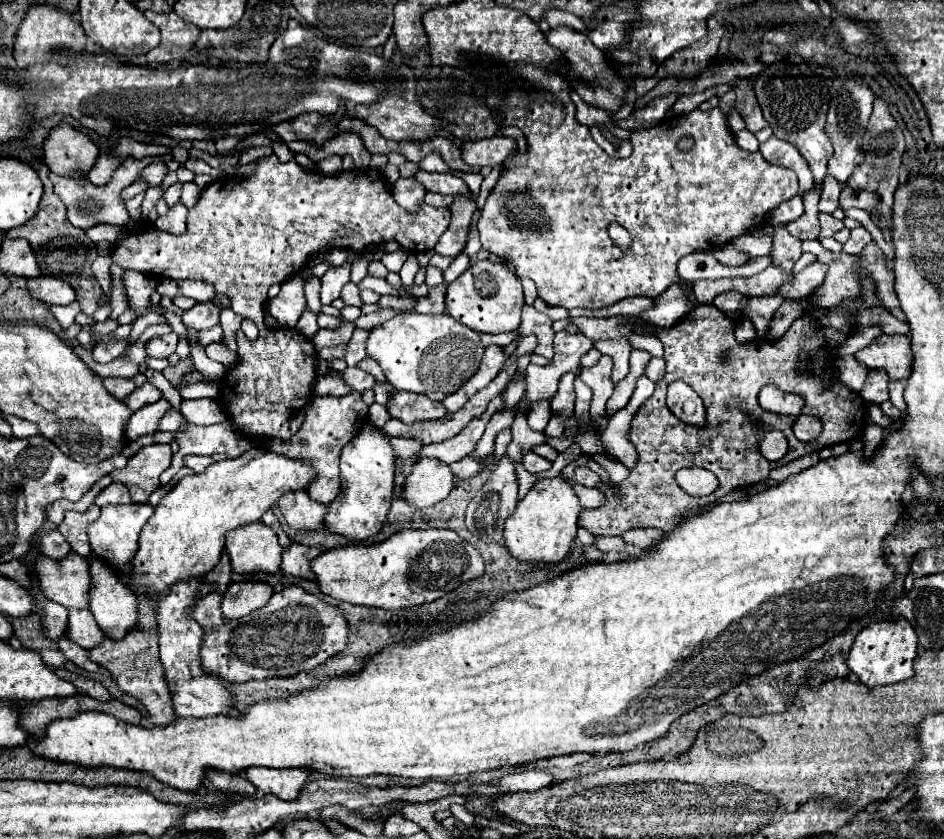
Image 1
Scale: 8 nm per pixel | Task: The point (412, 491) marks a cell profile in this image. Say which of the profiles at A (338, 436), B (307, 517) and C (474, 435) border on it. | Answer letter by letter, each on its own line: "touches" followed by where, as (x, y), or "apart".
A: apart
B: apart
C: touches (437, 458)

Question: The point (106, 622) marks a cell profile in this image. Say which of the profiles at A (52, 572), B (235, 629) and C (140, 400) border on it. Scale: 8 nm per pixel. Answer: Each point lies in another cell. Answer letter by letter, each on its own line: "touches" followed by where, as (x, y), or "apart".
A: touches (91, 582)
B: apart
C: apart

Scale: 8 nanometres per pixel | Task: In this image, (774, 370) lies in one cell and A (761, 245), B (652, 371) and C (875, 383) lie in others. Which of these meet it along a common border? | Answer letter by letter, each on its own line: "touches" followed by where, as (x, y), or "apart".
A: apart
B: touches (666, 370)
C: touches (862, 399)

